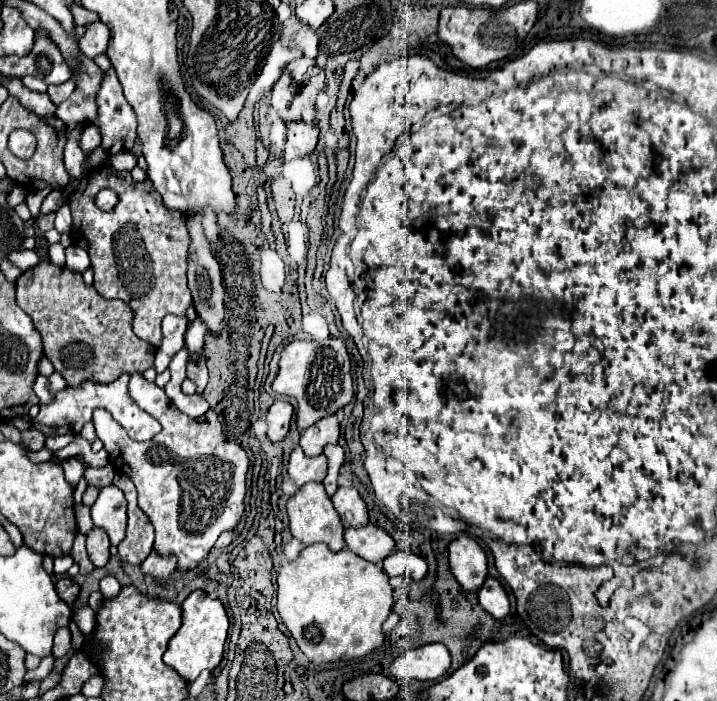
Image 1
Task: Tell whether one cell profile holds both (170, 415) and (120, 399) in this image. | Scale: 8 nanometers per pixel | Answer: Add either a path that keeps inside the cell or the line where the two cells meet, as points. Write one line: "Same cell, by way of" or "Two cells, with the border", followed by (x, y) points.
Two cells, with the border (152, 438), (161, 432), (162, 425), (151, 413), (142, 410), (140, 405), (137, 405), (130, 396), (128, 384), (131, 375)

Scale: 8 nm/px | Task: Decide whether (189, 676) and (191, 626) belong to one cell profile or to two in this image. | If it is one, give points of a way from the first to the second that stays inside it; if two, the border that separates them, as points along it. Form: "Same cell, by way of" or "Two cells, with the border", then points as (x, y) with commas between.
Same cell, by way of (191, 651)

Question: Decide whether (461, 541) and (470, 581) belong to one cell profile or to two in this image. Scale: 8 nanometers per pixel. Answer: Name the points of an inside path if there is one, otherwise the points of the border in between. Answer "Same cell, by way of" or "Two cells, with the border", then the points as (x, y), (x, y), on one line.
Same cell, by way of (461, 563)

